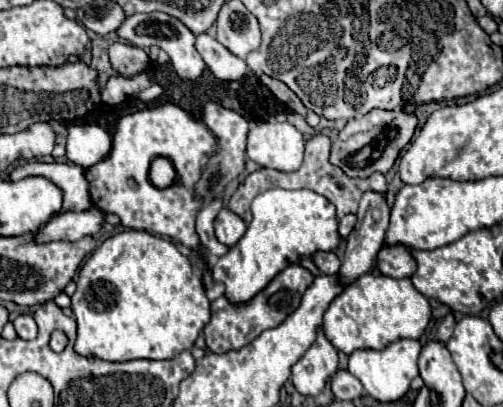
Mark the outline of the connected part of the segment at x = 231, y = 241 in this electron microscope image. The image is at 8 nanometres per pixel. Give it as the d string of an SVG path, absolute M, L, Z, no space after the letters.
M224 207L216 217L214 229L216 229L216 237L220 243L234 247L240 241L240 237L246 233L246 223L236 213Z

